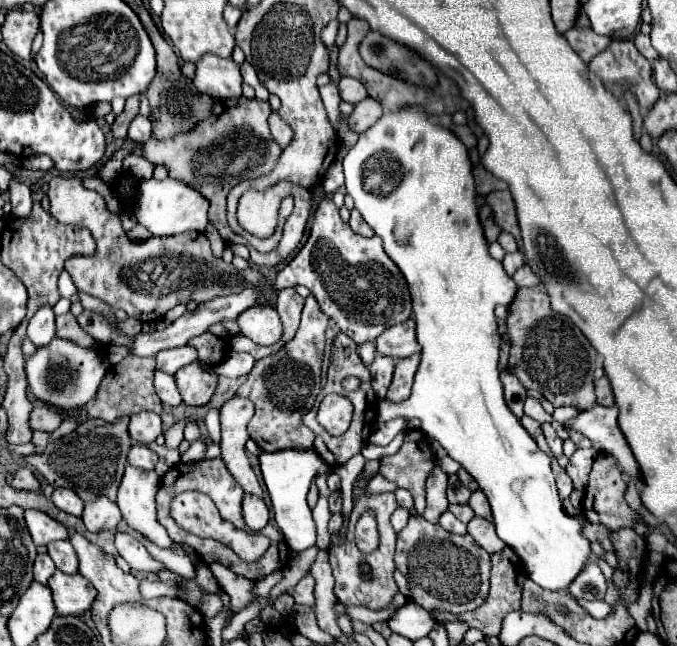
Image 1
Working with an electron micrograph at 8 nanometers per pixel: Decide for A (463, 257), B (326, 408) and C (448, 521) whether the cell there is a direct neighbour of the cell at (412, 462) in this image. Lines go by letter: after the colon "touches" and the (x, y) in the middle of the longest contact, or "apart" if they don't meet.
A: touches (425, 434)
B: apart
C: apart

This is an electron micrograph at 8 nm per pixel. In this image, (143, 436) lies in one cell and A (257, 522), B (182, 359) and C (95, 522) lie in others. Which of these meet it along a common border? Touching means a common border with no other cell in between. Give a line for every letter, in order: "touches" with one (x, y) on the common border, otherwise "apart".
A: apart
B: apart
C: apart

